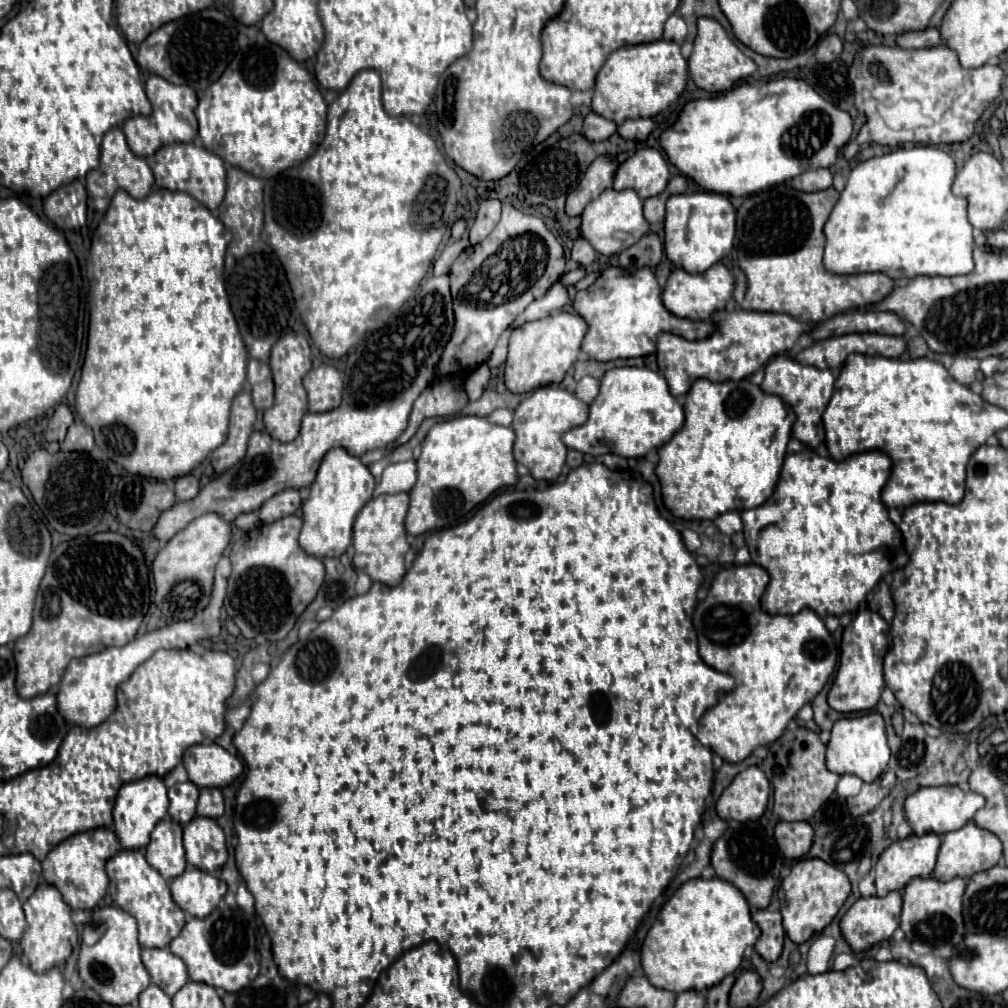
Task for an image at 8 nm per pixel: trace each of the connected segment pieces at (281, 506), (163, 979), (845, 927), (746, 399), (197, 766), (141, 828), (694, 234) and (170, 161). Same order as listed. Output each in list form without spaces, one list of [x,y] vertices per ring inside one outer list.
[[[288,488],[272,496],[268,502],[264,502],[258,510],[258,516],[262,522],[274,522],[276,518],[284,518],[290,514],[296,514],[298,508],[302,506],[302,496],[300,490]]]
[[[168,948],[142,950],[142,962],[150,974],[150,980],[168,996],[174,996],[188,982],[184,962],[176,954],[168,952]]]
[[[890,892],[884,898],[860,898],[840,922],[842,936],[854,952],[864,952],[870,946],[884,942],[894,934],[894,930],[900,924],[900,910],[900,892]]]
[[[702,378],[692,384],[692,390],[688,390],[684,412],[686,422],[682,430],[658,450],[660,462],[656,466],[656,474],[662,484],[664,504],[670,512],[684,520],[714,520],[730,510],[742,512],[764,504],[772,496],[780,478],[786,446],[796,420],[794,410],[780,396],[766,394],[750,380],[712,382]]]
[[[214,742],[194,744],[184,752],[188,778],[198,788],[224,788],[244,770],[242,762]]]
[[[148,776],[136,782],[128,782],[120,788],[114,804],[114,832],[124,850],[142,850],[150,840],[154,826],[166,816],[168,796],[164,780],[158,776]]]
[[[694,192],[668,198],[664,220],[666,256],[690,274],[698,274],[732,252],[736,234],[736,210],[728,196],[716,192]]]
[[[168,144],[168,146],[162,146],[154,156],[150,156],[148,164],[150,164],[150,168],[154,172],[154,178],[156,178],[156,184],[160,188],[186,192],[192,198],[196,198],[202,206],[208,206],[208,210],[212,210],[212,212],[224,200],[224,194],[226,194],[224,162],[216,154],[204,150],[202,146],[196,146],[196,144]]]

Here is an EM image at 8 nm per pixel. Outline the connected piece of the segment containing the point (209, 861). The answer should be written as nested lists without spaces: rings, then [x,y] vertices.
[[[196,816],[184,826],[184,848],[188,862],[204,872],[216,872],[228,860],[224,832],[212,818]]]

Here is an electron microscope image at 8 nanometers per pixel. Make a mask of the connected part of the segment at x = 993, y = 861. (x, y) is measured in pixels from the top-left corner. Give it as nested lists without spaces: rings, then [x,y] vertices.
[[[968,822],[964,828],[944,834],[934,876],[940,878],[940,880],[952,880],[956,876],[970,878],[972,874],[976,874],[980,870],[988,870],[988,868],[1000,864],[1000,860],[1002,860],[1002,842],[1000,842],[1000,838],[996,834],[984,830],[984,828],[978,828],[974,822]]]

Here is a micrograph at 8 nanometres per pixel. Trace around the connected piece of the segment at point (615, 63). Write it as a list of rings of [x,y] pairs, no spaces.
[[[656,40],[648,44],[624,46],[610,54],[596,76],[592,110],[618,126],[626,120],[652,118],[674,104],[688,82],[688,60],[680,52],[680,44],[672,40]]]

